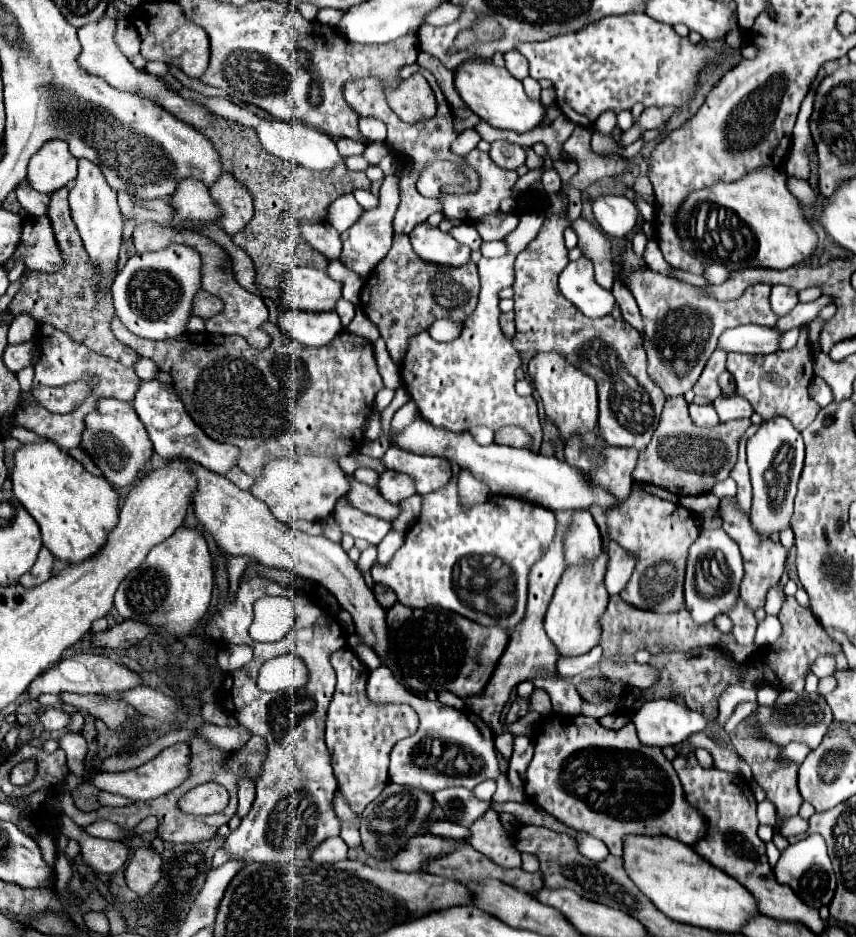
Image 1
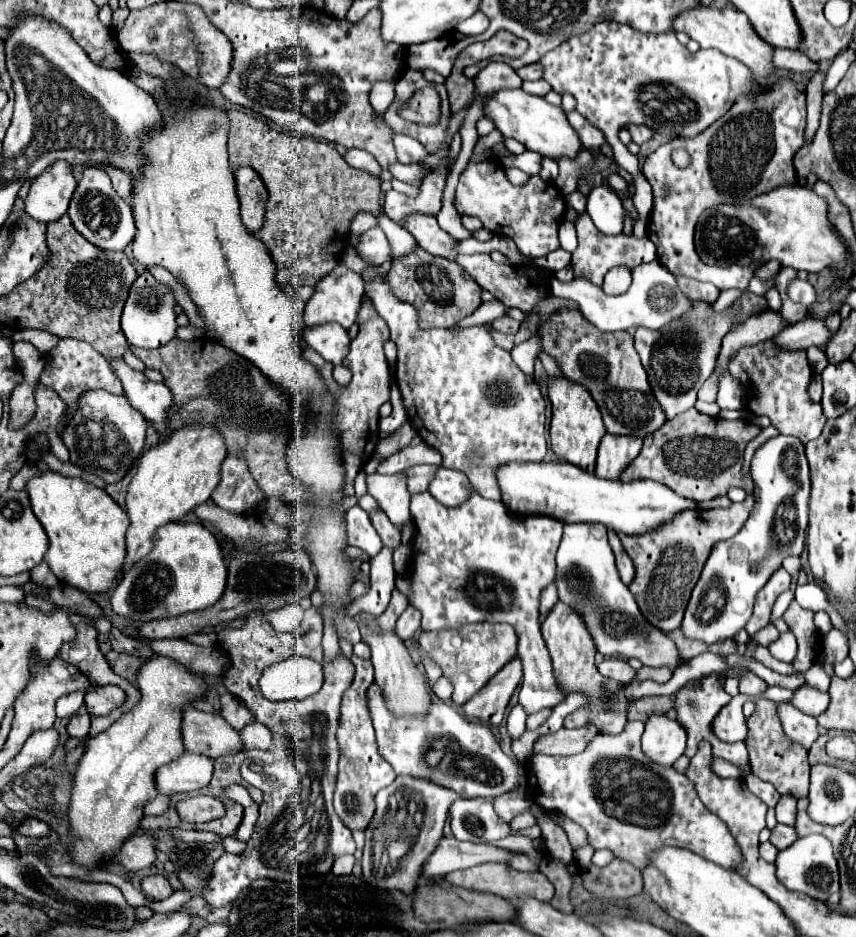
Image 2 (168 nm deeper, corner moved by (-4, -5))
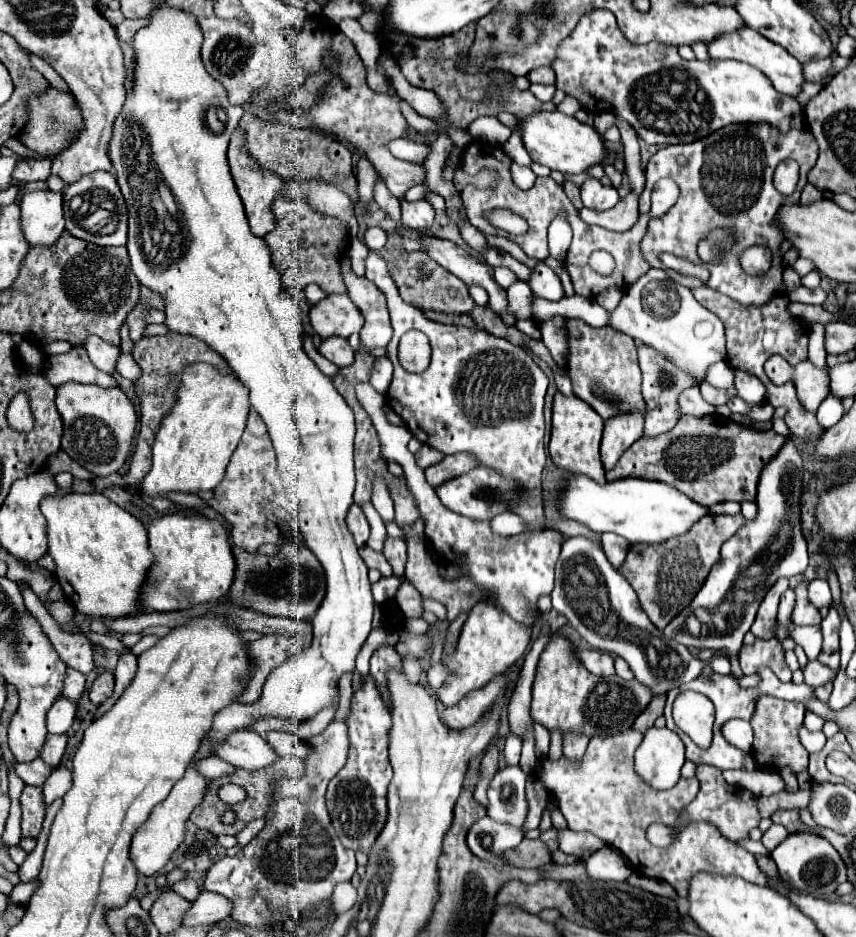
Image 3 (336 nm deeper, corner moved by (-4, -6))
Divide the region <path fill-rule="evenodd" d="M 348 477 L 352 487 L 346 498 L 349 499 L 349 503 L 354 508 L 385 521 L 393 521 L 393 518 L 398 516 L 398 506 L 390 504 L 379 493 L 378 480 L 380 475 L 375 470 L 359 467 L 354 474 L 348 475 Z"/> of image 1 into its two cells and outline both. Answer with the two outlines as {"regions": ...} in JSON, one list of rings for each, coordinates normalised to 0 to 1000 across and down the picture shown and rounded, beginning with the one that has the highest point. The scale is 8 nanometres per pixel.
{"regions":[[[[419,498],[417,503],[411,507],[415,509],[417,514],[429,517],[429,519],[432,519],[437,522],[442,522],[442,512],[444,507],[438,504],[438,502],[433,502],[433,499]]],[[[407,507],[407,509],[409,510],[411,520],[404,531],[408,533],[408,537],[414,542],[450,556],[459,556],[459,553],[465,551],[465,540],[456,538],[453,534],[450,534],[450,530],[443,526],[443,522],[437,522],[429,519],[429,517],[417,514],[412,507]]]]}

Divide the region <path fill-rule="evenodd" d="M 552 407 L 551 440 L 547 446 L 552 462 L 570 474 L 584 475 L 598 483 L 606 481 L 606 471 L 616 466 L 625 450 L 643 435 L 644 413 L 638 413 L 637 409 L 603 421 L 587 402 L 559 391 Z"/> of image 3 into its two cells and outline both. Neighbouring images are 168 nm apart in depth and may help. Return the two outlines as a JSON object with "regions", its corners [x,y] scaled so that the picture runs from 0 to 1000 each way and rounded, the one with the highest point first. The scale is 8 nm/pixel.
{"regions":[[[[650,418],[645,431],[644,470],[639,483],[648,497],[666,506],[678,506],[692,510],[695,514],[708,513],[708,503],[701,488],[701,473],[706,449],[686,429],[671,422],[658,422]]],[[[744,436],[706,448],[701,488],[707,503],[720,497],[730,480],[750,466],[751,456],[752,441],[745,441]]]]}

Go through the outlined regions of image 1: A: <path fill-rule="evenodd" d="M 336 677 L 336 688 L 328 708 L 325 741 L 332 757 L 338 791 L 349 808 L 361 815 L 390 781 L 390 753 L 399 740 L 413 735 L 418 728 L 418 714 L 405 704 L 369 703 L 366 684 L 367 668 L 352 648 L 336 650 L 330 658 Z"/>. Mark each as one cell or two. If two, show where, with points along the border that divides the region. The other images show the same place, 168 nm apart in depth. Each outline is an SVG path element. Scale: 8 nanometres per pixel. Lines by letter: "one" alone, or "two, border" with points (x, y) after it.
A: one

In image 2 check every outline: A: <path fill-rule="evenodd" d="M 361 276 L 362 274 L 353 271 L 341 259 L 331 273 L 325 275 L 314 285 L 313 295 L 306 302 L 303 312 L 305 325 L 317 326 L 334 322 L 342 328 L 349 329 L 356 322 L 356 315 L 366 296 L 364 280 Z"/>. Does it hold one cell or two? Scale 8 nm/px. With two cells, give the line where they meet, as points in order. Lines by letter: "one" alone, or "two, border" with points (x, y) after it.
A: one

